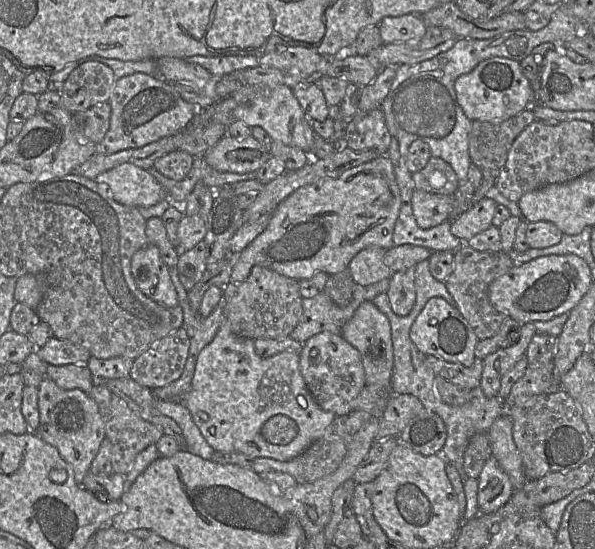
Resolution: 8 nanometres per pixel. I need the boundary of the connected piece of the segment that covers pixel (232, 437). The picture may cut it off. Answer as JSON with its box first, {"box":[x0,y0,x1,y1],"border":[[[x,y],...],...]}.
{"box":[181,315,336,461],"border":[[[224,315],[216,336],[198,355],[191,389],[181,402],[215,451],[237,452],[248,457],[279,461],[288,461],[302,454],[324,434],[336,417],[334,413],[323,410],[308,390],[300,372],[298,354],[283,351],[265,359],[260,358],[255,353],[254,340],[236,336]]]}

